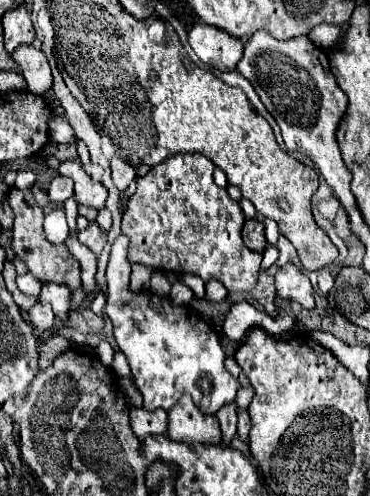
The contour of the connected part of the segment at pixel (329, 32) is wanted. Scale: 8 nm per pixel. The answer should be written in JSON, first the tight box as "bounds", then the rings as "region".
{"bounds":[308,23,340,50],"region":[[[323,23],[314,27],[308,37],[317,47],[327,50],[338,41],[340,34],[339,26]]]}

